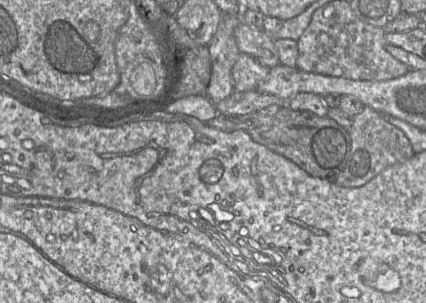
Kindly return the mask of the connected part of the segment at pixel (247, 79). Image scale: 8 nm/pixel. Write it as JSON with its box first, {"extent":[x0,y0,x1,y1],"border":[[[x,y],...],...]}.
{"extent":[232,52,269,91],"border":[[[240,52],[232,68],[234,91],[254,90],[268,76],[269,71],[269,67],[262,65],[254,57]]]}

